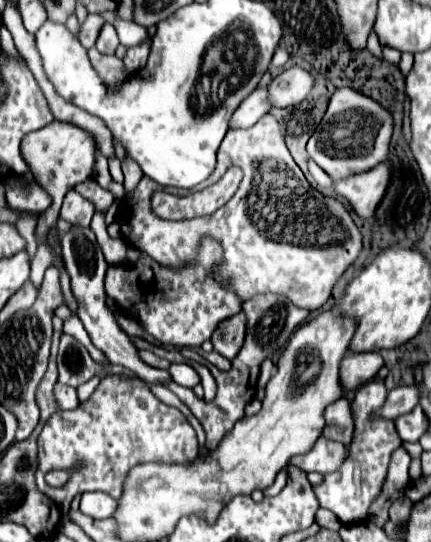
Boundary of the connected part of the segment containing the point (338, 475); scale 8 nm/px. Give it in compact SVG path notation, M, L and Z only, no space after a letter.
M372 379L356 391L356 395L352 399L352 411L354 411L354 419L356 419L356 437L350 445L350 457L344 461L344 465L338 471L324 475L324 481L314 487L320 507L330 509L342 523L366 519L370 503L380 493L390 455L402 443L396 433L394 421L370 419L370 413L384 405L386 395L388 395L388 391L380 379Z

